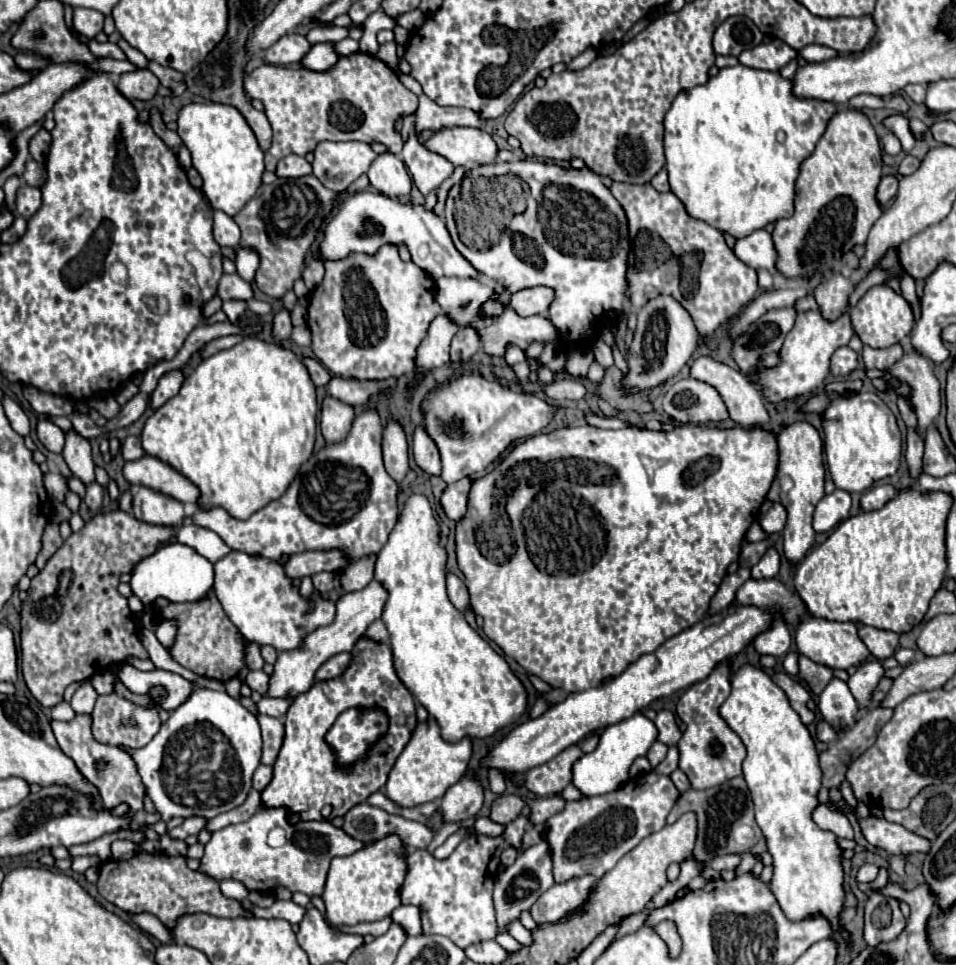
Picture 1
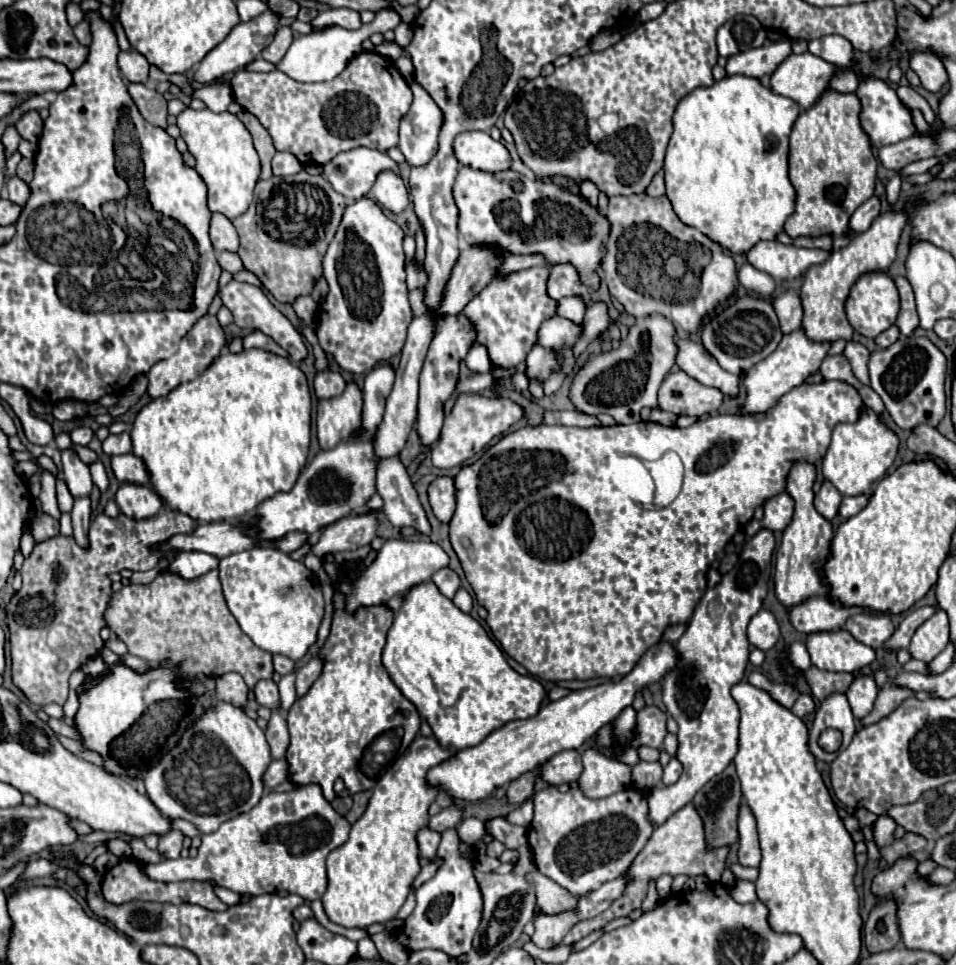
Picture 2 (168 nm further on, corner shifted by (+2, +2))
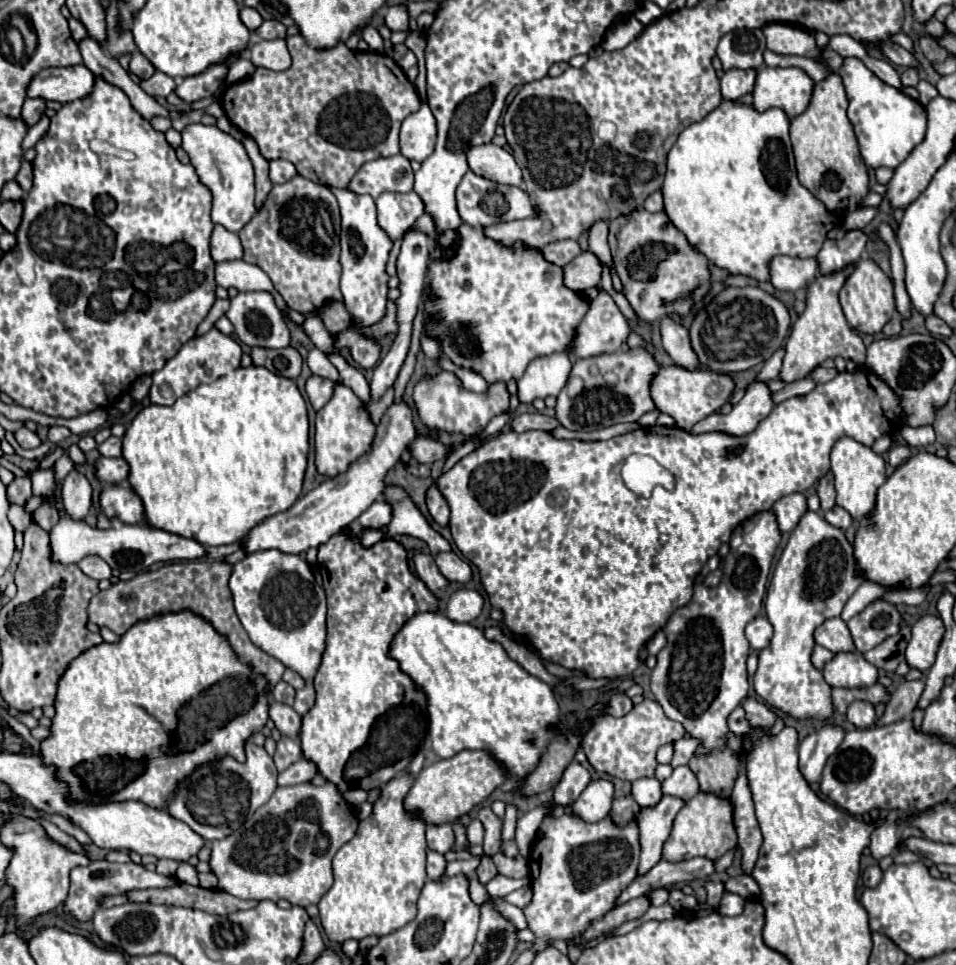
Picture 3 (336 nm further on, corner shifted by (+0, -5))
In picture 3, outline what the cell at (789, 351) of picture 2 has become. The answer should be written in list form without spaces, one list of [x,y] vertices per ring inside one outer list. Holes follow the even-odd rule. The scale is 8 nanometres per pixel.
[[[754,380],[748,384],[744,398],[728,414],[712,414],[692,426],[692,434],[700,432],[726,432],[742,436],[752,432],[760,420],[764,420],[774,406],[772,392],[766,382]]]

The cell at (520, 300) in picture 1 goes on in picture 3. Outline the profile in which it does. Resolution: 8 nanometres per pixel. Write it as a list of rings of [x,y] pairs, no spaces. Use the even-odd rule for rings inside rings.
[[[582,252],[564,266],[564,286],[582,294],[600,282],[600,274],[600,260],[592,252]]]

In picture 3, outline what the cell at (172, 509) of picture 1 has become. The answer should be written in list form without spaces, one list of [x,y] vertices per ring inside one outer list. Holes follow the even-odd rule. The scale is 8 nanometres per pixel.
[[[128,482],[106,486],[100,494],[100,506],[110,520],[120,520],[124,524],[142,524],[146,520],[142,500]]]

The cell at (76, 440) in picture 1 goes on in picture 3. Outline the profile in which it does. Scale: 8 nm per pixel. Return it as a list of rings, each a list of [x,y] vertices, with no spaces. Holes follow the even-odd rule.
[[[72,470],[60,484],[60,496],[64,500],[64,510],[74,520],[84,520],[92,504],[92,486],[82,472]]]

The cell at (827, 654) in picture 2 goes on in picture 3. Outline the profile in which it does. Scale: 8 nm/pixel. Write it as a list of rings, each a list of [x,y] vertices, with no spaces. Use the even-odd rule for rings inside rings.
[[[838,652],[830,662],[826,662],[824,680],[830,686],[842,686],[842,688],[860,688],[876,684],[878,670],[874,664],[866,662],[866,658],[860,652]]]

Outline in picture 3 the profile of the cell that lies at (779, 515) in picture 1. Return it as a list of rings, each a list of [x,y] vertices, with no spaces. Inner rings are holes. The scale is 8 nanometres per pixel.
[[[790,494],[780,498],[774,506],[772,512],[776,516],[780,532],[792,532],[800,520],[800,516],[808,510],[806,506],[806,496],[804,494]]]

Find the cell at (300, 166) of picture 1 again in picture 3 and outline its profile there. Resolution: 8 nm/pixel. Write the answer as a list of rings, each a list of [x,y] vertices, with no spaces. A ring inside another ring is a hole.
[[[272,160],[270,162],[270,180],[272,180],[272,184],[288,182],[294,176],[298,176],[298,172],[296,172],[296,166],[292,162],[288,162],[288,160]]]

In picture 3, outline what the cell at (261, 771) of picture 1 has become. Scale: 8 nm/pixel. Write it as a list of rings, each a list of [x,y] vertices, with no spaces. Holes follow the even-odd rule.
[[[298,760],[292,766],[288,766],[286,770],[282,770],[278,774],[278,786],[296,786],[296,784],[304,784],[310,782],[314,776],[318,774],[316,766],[310,760]]]

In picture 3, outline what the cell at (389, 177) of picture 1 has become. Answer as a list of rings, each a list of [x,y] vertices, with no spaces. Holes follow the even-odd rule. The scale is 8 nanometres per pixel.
[[[386,192],[376,198],[376,210],[378,224],[388,232],[392,240],[396,240],[414,224],[418,216],[424,214],[424,204],[416,192]]]

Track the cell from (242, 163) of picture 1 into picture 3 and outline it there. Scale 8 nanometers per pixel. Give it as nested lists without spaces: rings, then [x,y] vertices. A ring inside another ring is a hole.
[[[188,124],[182,130],[182,148],[188,152],[196,174],[200,176],[202,184],[206,184],[212,192],[212,222],[222,224],[230,232],[238,232],[256,212],[254,206],[254,168],[244,150],[244,146],[232,138],[230,134],[222,132],[216,126],[206,124]]]

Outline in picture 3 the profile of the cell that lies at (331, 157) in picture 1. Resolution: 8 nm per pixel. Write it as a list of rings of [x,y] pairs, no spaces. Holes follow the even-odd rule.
[[[402,156],[376,158],[358,168],[354,178],[348,182],[348,190],[354,194],[370,194],[378,198],[382,192],[410,192],[414,184],[414,172],[410,162]]]

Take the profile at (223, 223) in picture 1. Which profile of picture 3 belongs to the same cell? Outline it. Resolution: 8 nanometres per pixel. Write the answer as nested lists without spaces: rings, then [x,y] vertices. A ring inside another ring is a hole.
[[[216,224],[210,240],[210,250],[214,262],[224,262],[224,260],[236,260],[242,258],[242,244],[236,232],[226,230],[224,226]]]

